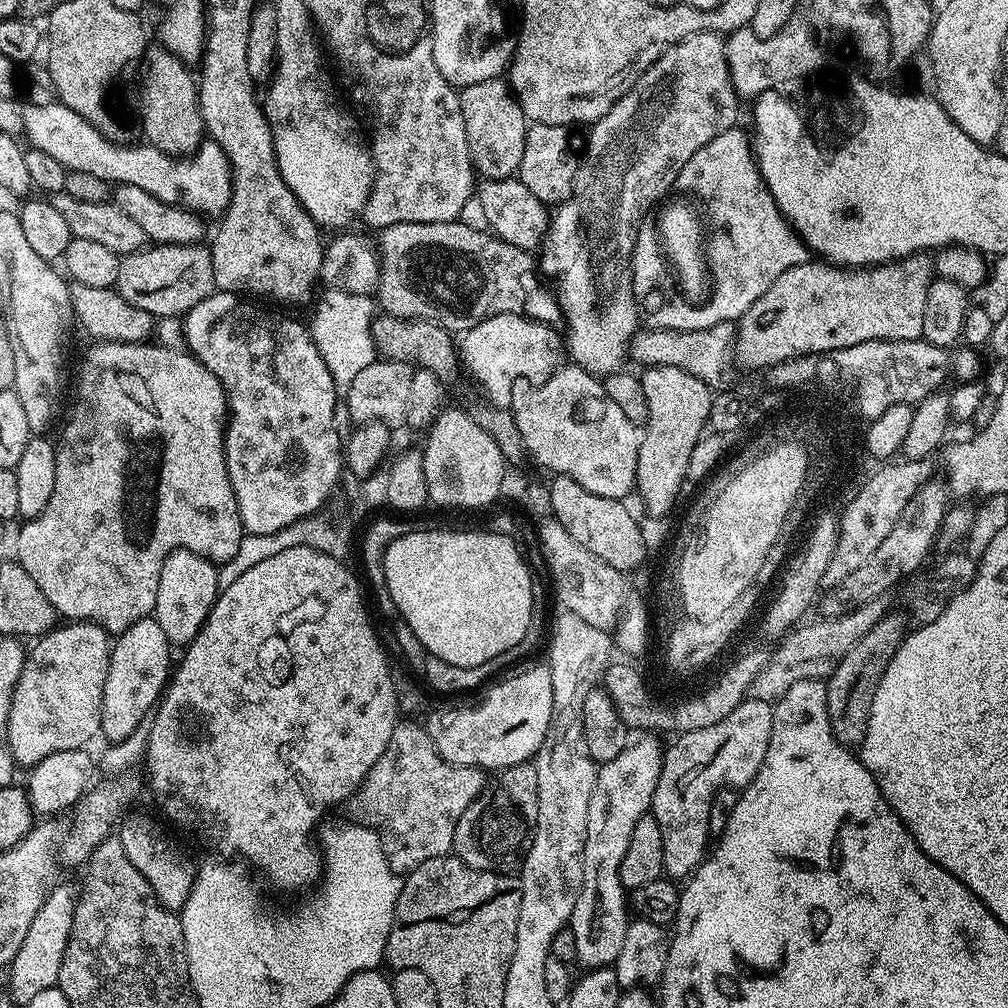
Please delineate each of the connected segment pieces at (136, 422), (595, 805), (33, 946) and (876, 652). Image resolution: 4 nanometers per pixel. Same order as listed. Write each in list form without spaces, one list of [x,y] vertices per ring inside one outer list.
[[[102,340],[91,345],[80,360],[80,373],[76,376],[76,405],[55,441],[56,461],[54,462],[54,494],[46,502],[46,510],[33,520],[21,523],[16,536],[14,558],[34,578],[38,590],[46,594],[50,606],[61,617],[72,622],[91,622],[100,625],[109,634],[119,634],[134,626],[134,622],[147,620],[156,611],[158,578],[162,574],[162,562],[180,548],[190,550],[202,558],[223,566],[240,552],[240,539],[246,533],[242,518],[238,514],[238,502],[230,486],[230,474],[224,457],[224,430],[228,418],[228,399],[222,390],[222,382],[202,366],[195,356],[181,349],[166,348],[157,342],[127,344],[124,340]]]
[[[659,735],[637,736],[640,737],[628,742],[616,758],[597,767],[594,790],[590,794],[586,846],[582,854],[582,890],[578,894],[578,902],[574,902],[570,921],[578,950],[576,964],[584,970],[615,965],[630,923],[630,900],[622,886],[620,867],[638,818],[649,815],[666,751],[665,745],[660,745],[656,737]]]
[[[57,883],[42,902],[38,914],[34,914],[34,922],[30,922],[30,930],[26,930],[26,938],[22,938],[18,954],[14,954],[12,963],[6,969],[9,992],[7,995],[13,1005],[22,1006],[30,1002],[34,994],[42,994],[42,990],[57,987],[62,958],[68,945],[68,935],[74,922],[77,895],[77,885]]]
[[[895,610],[889,611],[878,622],[878,626],[874,626],[874,630],[870,630],[870,634],[866,634],[866,638],[862,638],[862,642],[854,642],[854,646],[850,646],[846,658],[842,658],[842,662],[838,662],[836,669],[826,677],[828,717],[830,718],[832,733],[838,738],[840,744],[844,744],[850,749],[855,749],[866,738],[870,706],[874,702],[878,682],[882,682],[882,674],[886,670],[886,666],[890,666],[890,658],[894,658],[894,654],[900,649],[900,644],[903,642],[905,635],[906,627],[904,628],[903,618]]]

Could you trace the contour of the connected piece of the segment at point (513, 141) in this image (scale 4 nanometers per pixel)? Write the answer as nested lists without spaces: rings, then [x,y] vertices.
[[[504,78],[474,82],[474,86],[459,89],[462,106],[462,122],[466,122],[466,142],[470,146],[472,166],[481,177],[490,180],[506,180],[520,171],[522,150],[526,150],[526,134],[529,119],[522,106],[512,95]]]

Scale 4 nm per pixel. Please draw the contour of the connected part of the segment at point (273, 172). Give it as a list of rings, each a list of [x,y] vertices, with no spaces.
[[[246,100],[242,116],[230,122],[216,120],[206,132],[213,142],[222,146],[232,163],[232,200],[228,211],[219,217],[216,237],[210,243],[217,289],[247,294],[261,301],[277,300],[280,304],[312,300],[326,244],[323,239],[320,241],[320,225],[310,218],[280,177],[272,131],[261,101]]]

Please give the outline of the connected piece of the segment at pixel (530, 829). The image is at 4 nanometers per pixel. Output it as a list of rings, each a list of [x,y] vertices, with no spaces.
[[[535,763],[519,764],[503,769],[496,781],[489,783],[474,802],[458,818],[454,830],[454,842],[452,852],[463,864],[474,870],[483,872],[502,872],[512,874],[524,863],[524,855],[528,853],[528,847],[532,845],[532,833],[536,830],[538,818],[538,774]]]

